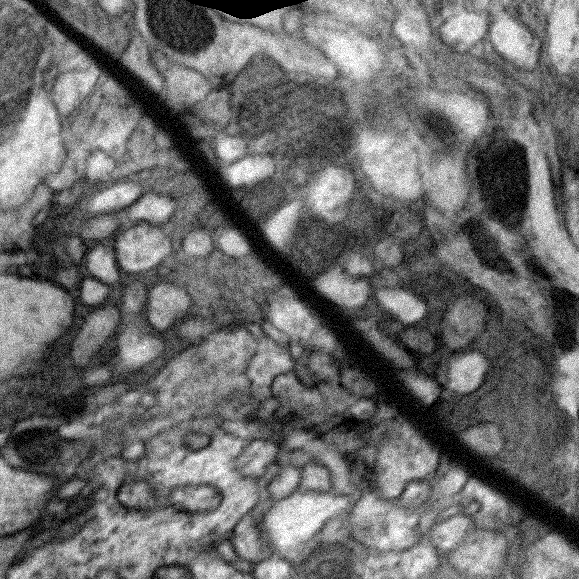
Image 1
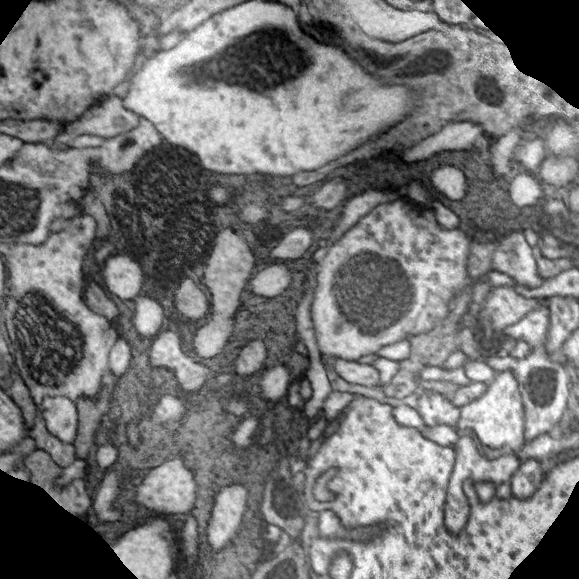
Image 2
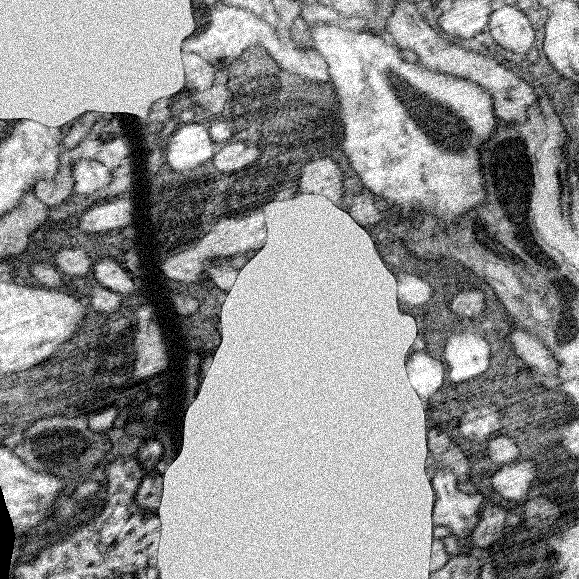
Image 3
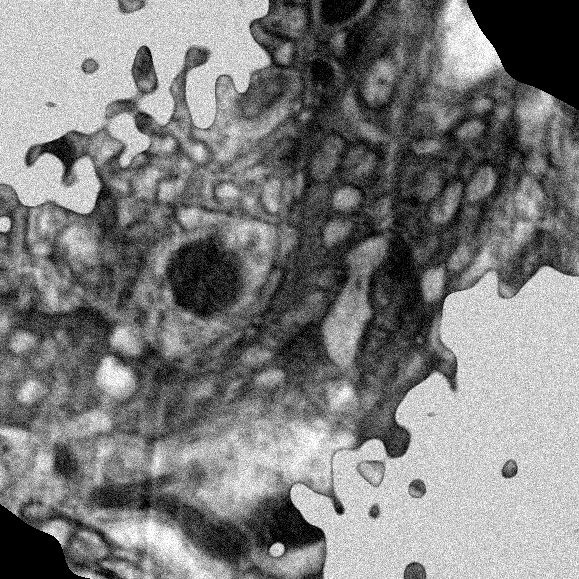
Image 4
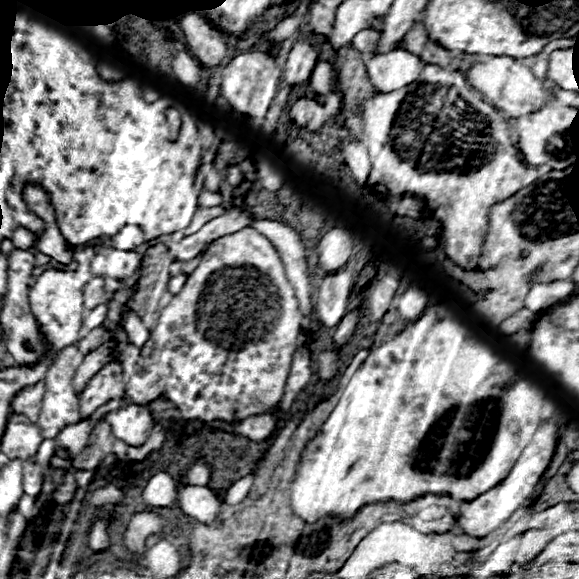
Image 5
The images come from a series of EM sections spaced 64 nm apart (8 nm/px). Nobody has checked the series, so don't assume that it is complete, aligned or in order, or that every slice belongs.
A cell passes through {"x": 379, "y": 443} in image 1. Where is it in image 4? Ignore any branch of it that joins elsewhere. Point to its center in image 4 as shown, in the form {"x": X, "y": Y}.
{"x": 90, "y": 225}

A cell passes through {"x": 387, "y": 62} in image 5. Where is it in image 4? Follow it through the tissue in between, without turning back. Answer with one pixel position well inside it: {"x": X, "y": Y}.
{"x": 528, "y": 201}

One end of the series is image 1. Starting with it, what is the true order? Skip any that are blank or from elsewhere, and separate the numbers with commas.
1, 3, 4, 2, 5

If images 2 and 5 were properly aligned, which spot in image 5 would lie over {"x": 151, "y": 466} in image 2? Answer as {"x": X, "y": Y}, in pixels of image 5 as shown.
{"x": 279, "y": 95}

